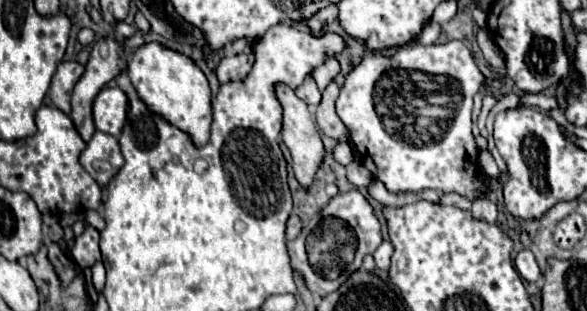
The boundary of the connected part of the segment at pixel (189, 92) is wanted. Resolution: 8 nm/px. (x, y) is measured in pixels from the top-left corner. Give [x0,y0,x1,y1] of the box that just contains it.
[128,43,212,147]

